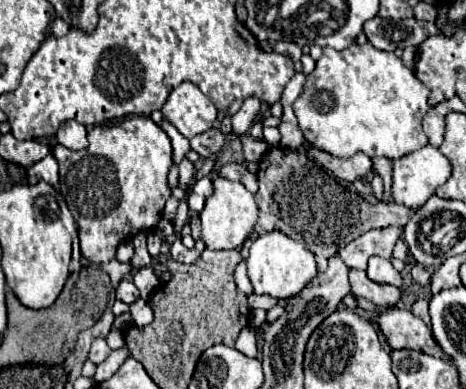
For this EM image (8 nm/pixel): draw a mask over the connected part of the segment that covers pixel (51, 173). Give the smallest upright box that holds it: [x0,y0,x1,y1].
[27,154,59,186]

